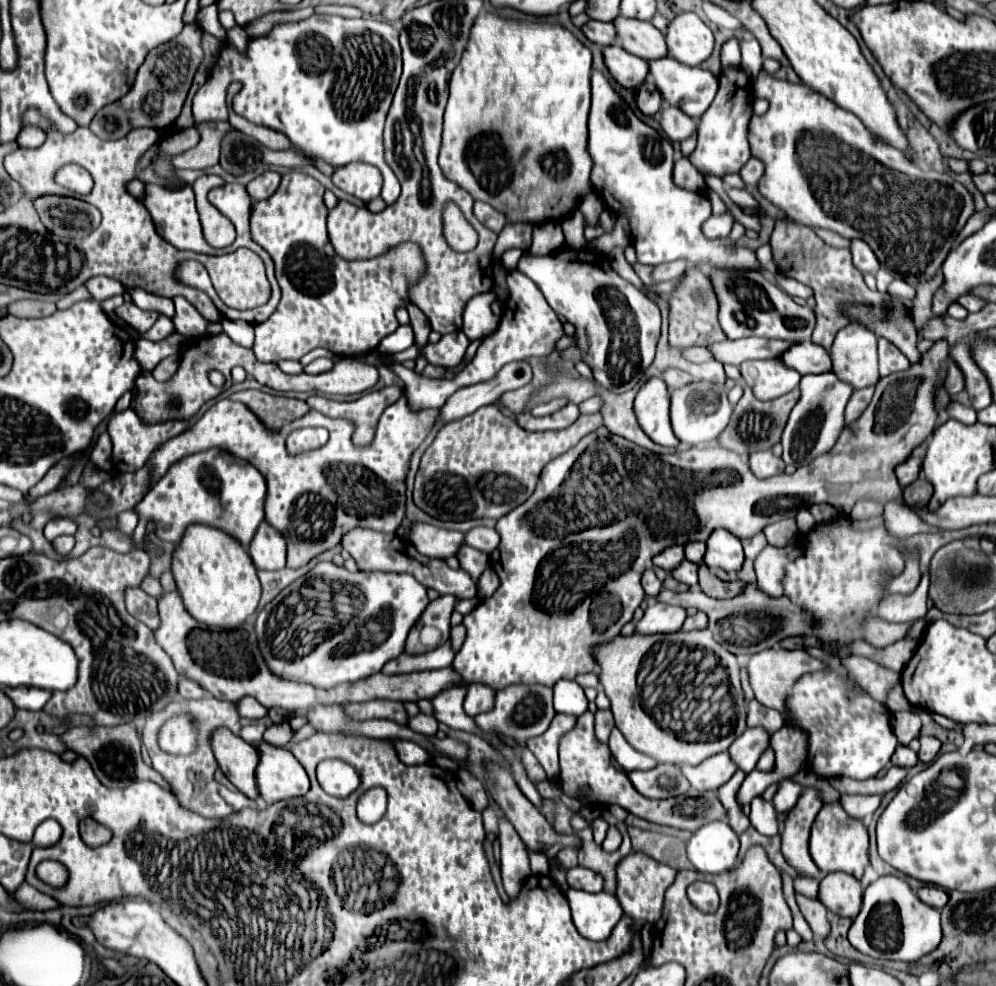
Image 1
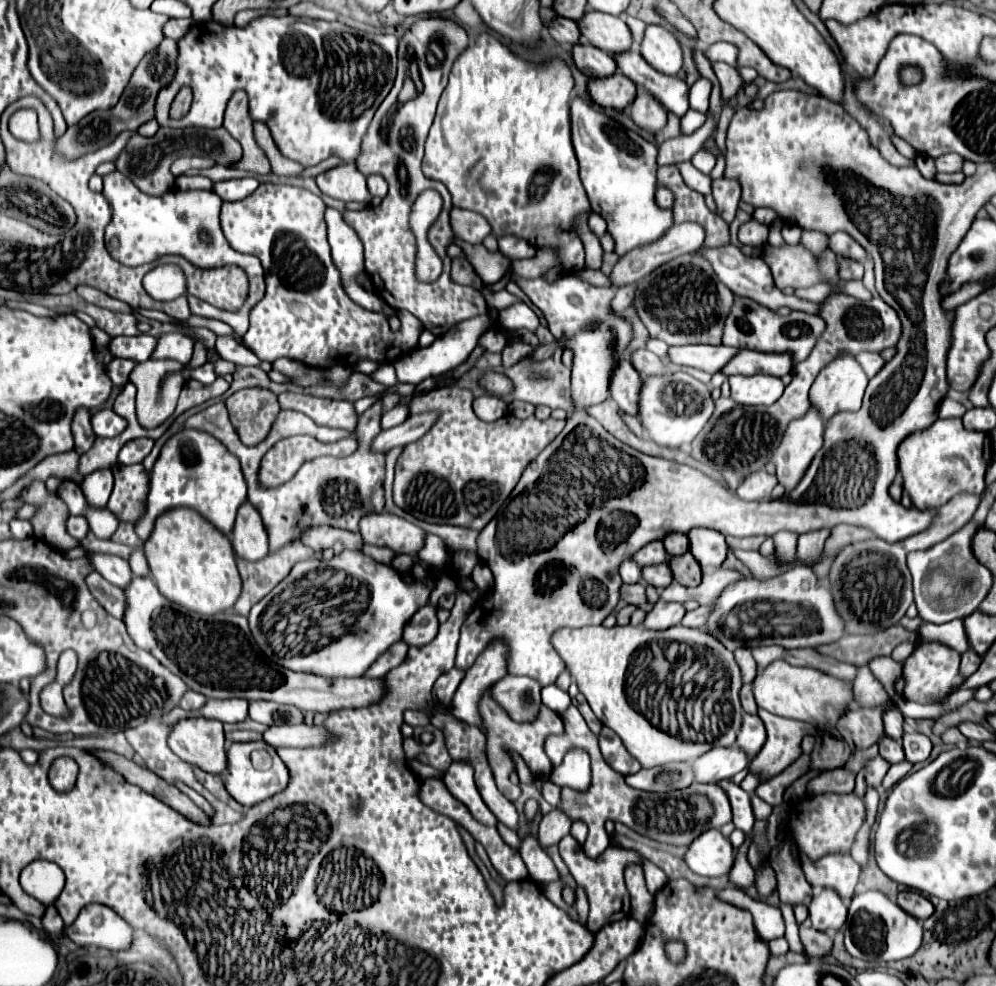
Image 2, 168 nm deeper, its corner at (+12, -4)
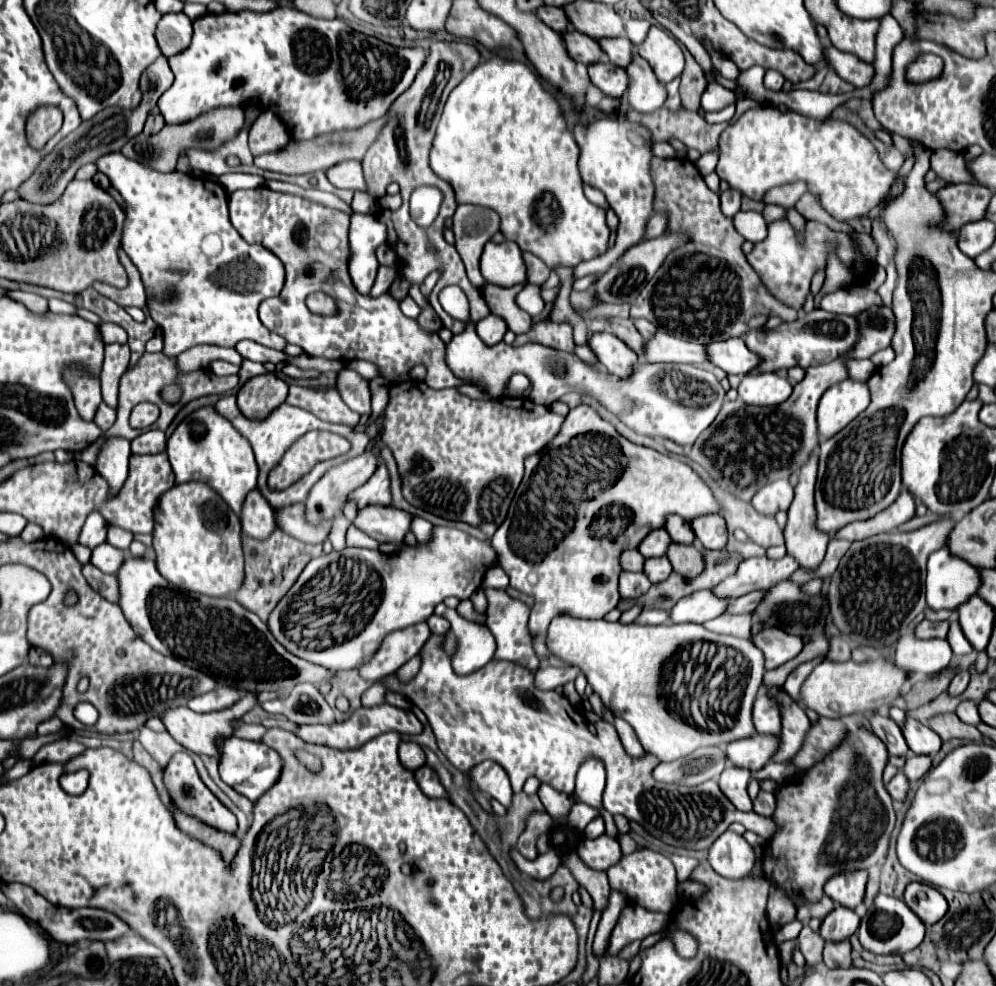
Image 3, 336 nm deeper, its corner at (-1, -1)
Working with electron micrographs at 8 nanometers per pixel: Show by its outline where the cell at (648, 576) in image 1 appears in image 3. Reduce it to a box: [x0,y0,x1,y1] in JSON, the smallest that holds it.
[620,549,644,571]

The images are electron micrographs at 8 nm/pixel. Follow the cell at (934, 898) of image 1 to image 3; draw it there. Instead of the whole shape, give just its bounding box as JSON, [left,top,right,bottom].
[904,883,948,925]

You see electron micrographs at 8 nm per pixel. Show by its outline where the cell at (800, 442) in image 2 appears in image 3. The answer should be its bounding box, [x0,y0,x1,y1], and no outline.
[784,453,830,569]

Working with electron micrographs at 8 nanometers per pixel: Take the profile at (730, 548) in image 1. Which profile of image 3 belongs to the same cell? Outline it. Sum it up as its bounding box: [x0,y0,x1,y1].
[692,515,728,551]

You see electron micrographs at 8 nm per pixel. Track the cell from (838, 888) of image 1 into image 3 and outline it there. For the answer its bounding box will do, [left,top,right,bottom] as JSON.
[820,903,860,941]

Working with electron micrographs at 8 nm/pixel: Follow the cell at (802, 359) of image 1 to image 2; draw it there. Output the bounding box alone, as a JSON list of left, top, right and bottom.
[721,350,793,376]

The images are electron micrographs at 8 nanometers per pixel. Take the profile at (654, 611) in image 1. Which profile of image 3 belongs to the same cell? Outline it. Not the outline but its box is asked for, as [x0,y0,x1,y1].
[670,591,726,623]

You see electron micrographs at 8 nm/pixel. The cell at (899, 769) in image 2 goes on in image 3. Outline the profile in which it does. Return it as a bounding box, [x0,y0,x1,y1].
[904,755,932,783]

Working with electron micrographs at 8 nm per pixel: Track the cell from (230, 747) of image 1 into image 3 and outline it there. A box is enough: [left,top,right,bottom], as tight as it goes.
[164,693,256,757]

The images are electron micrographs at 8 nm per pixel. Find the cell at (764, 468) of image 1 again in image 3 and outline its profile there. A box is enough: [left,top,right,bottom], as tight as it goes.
[752,479,794,515]

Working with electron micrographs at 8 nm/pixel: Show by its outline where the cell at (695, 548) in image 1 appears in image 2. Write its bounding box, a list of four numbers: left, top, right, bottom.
[663,534,689,556]

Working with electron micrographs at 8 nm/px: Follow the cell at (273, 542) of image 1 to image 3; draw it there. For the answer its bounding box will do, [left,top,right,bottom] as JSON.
[240,489,276,539]

